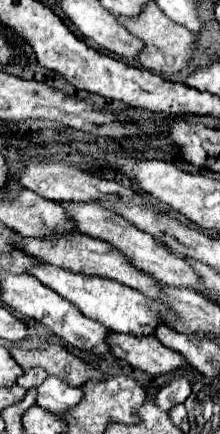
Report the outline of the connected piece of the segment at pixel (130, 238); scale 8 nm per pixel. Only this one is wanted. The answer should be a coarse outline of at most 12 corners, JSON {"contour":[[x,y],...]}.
{"contour":[[62,203],[76,227],[164,285],[200,291],[188,261],[98,203]]}

